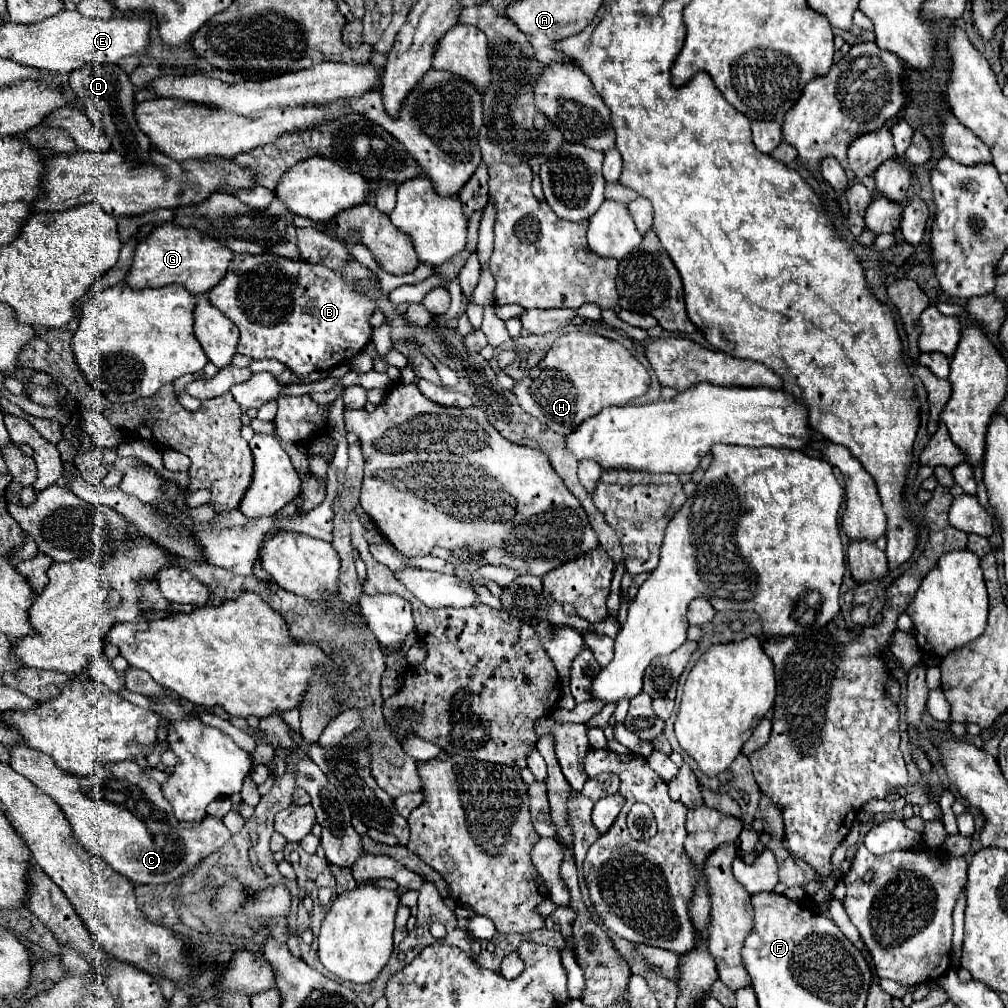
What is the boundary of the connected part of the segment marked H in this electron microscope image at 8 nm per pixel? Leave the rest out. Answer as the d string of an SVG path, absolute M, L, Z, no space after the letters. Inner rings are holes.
M571 331L561 335L545 359L541 359L525 379L515 383L513 393L529 415L537 417L559 435L569 435L587 417L609 405L627 405L649 391L647 369L617 341L595 333Z

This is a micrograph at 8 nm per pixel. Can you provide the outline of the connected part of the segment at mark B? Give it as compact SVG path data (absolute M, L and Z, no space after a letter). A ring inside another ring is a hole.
M271 253L261 255L235 255L229 263L223 279L207 293L213 307L229 317L241 331L237 353L257 359L277 359L295 375L307 375L313 371L331 371L337 365L349 363L365 345L369 345L373 327L369 323L375 301L355 289L355 279L377 279L377 275L359 263L357 259L347 261L339 271L327 269L321 263L307 263L303 259L289 261Z

